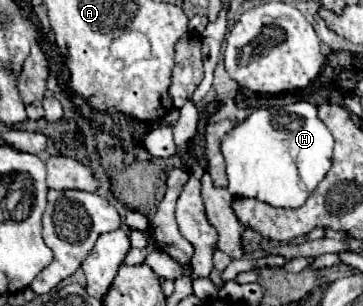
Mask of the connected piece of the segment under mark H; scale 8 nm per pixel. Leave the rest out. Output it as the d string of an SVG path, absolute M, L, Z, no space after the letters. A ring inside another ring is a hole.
M310 102L258 108L222 142L228 190L236 198L254 198L272 206L300 208L330 170L334 138Z

